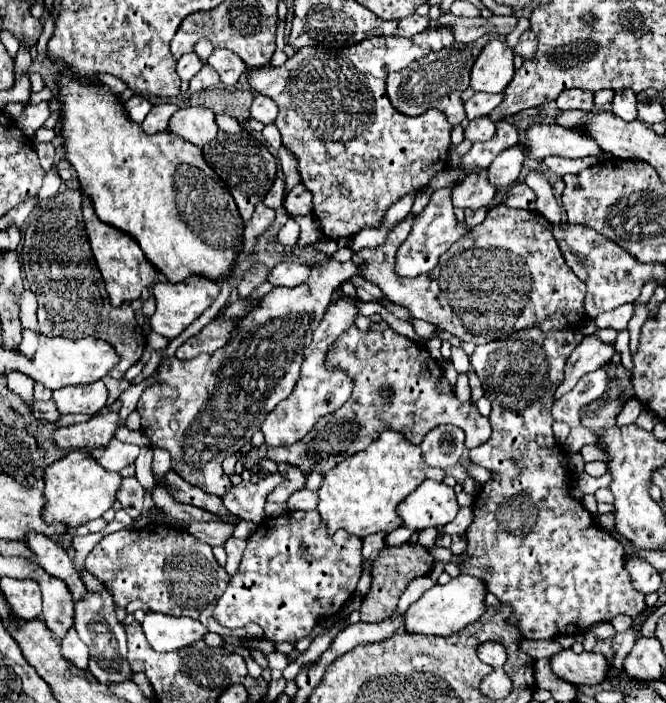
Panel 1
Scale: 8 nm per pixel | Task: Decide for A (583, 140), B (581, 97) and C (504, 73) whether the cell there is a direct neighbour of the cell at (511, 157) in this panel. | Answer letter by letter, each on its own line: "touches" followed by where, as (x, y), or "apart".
A: touches (524, 150)
B: apart
C: apart

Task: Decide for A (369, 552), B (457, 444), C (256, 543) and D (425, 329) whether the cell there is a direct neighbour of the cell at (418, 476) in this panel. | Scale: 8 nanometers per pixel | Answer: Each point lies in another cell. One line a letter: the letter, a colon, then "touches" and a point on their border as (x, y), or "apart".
A: touches (375, 533)
B: touches (426, 461)
C: touches (338, 529)
D: apart

